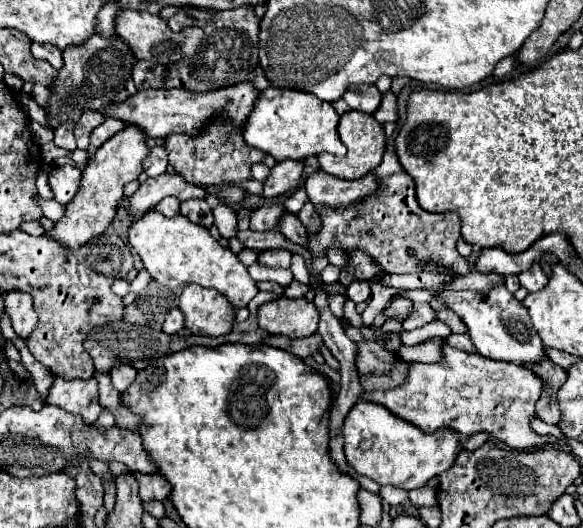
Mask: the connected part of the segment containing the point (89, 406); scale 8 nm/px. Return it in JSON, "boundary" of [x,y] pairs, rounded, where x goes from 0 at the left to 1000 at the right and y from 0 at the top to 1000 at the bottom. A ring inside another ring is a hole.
{"boundary":[[[94,716],[77,761],[101,769],[122,784],[136,784],[142,792],[142,803],[160,803],[177,777],[166,758],[166,720],[163,716],[153,716],[153,720]]]}

